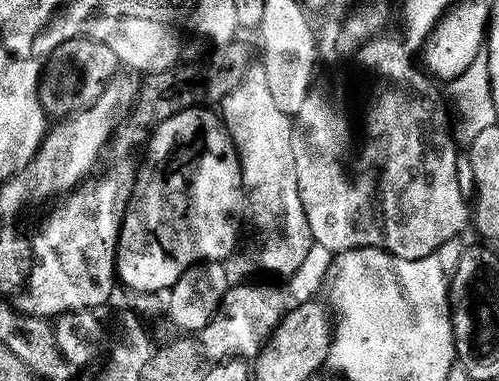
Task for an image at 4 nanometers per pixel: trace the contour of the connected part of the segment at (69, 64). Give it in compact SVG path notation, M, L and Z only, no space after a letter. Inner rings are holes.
M79 36L54 46L54 50L43 57L40 70L40 104L45 117L70 116L90 107L117 72L116 55L110 46L106 46L106 42Z

